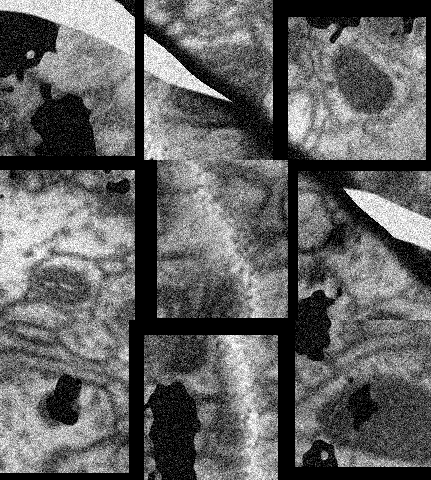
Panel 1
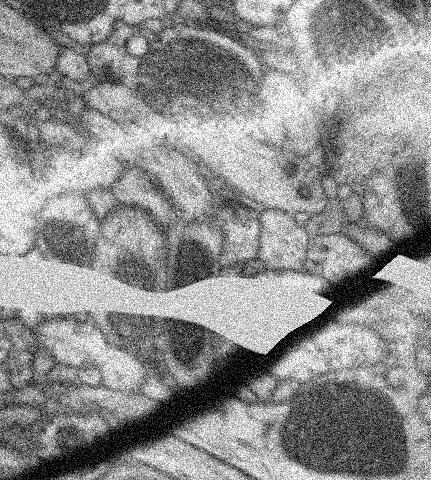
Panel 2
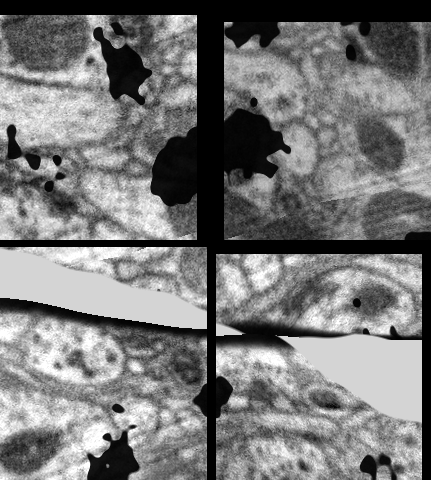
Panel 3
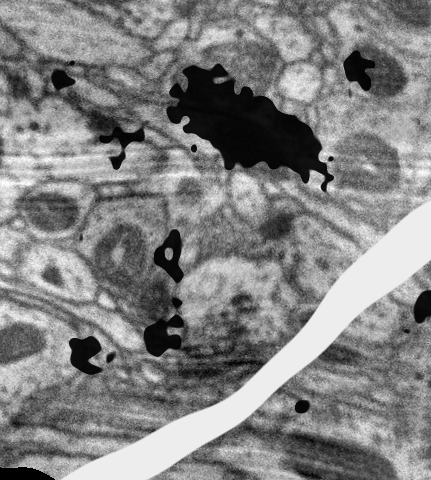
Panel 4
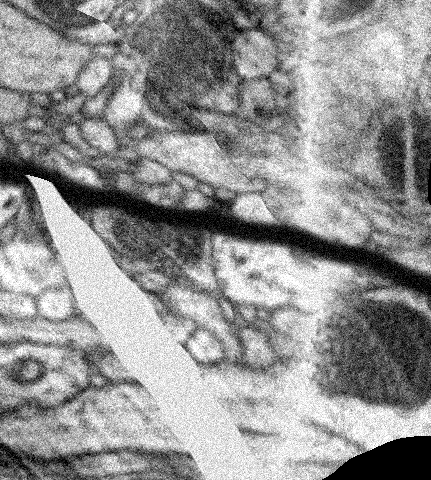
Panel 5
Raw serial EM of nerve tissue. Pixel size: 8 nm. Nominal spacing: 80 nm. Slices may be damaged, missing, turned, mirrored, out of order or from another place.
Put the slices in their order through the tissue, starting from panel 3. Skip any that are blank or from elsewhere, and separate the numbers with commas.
3, 4, 1, 5, 2

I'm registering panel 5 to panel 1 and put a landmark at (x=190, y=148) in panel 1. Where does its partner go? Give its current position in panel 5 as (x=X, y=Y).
(x=176, y=156)

